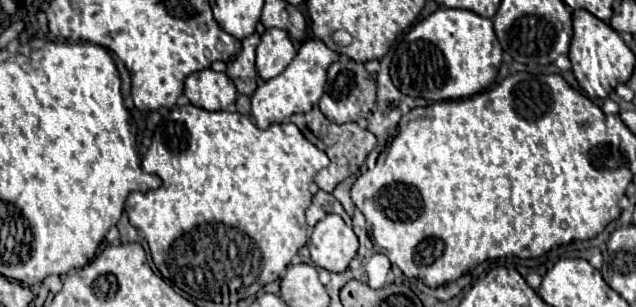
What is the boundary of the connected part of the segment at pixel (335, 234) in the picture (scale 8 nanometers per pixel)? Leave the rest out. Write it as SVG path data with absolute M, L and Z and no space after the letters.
M327 213L313 229L309 251L315 267L339 273L349 267L357 253L357 235L339 215Z

